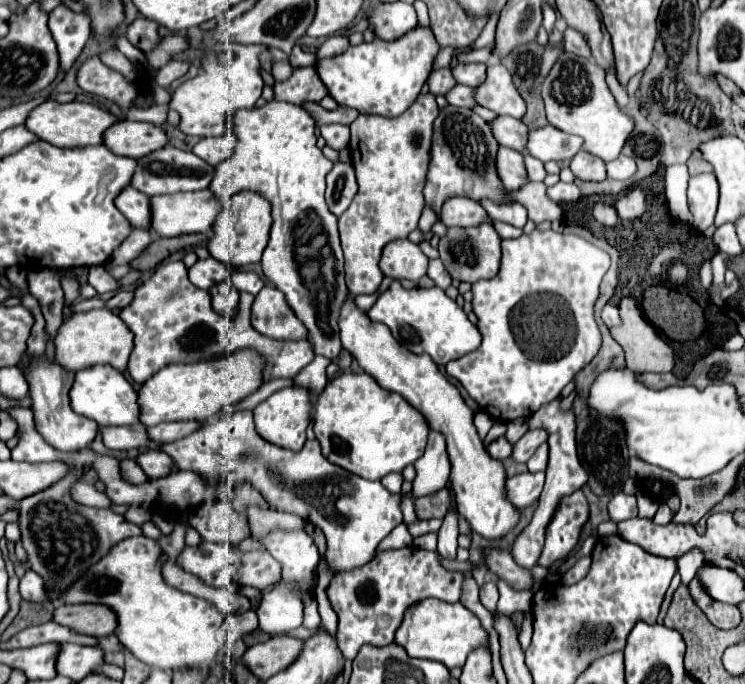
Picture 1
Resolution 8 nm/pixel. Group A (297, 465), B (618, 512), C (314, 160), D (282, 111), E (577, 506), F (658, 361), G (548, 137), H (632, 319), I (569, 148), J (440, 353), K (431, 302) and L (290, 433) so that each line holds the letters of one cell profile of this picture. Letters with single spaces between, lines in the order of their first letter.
A
B
C D
E
F H
G I
J K
L

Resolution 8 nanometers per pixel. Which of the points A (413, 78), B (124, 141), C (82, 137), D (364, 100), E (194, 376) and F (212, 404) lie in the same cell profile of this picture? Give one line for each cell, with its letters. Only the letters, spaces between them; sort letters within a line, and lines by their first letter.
A D
B
C
E F

